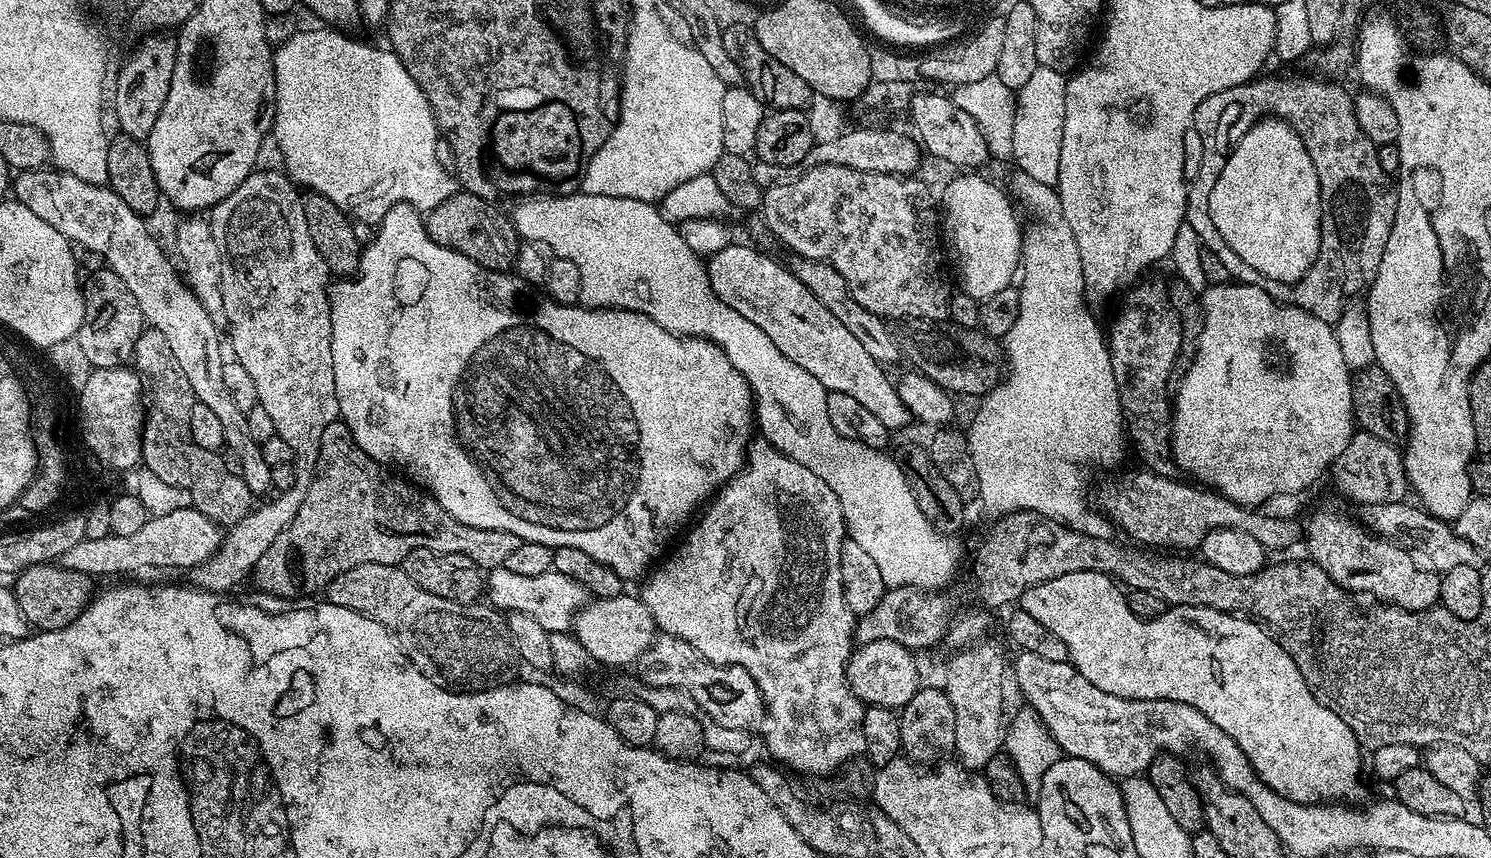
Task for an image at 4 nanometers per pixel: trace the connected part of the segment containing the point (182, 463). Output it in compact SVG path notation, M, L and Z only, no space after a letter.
M170 368L161 374L158 384L152 388L152 414L150 416L149 413L143 423L141 461L162 484L167 487L183 487L191 477L200 478L202 474L208 474L210 461L215 455L192 443L190 415L196 403L193 387L184 375Z

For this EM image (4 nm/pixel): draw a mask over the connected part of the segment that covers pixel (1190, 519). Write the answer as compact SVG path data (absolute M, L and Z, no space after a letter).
M1132 472L1129 476L1124 476L1120 480L1120 485L1112 492L1112 516L1116 519L1116 524L1124 532L1129 532L1133 536L1133 541L1139 542L1144 546L1152 546L1148 544L1161 544L1161 549L1164 550L1188 550L1184 548L1192 548L1192 550L1199 549L1201 542L1204 540L1204 535L1208 532L1213 532L1216 528L1237 528L1242 530L1246 534L1250 534L1250 538L1258 538L1258 542L1266 550L1272 550L1272 548L1288 548L1296 539L1301 539L1302 536L1302 520L1300 524L1300 499L1299 495L1293 494L1290 496L1275 496L1270 498L1266 502L1262 502L1259 506L1241 506L1236 504L1232 500L1228 500L1224 496L1220 495L1219 492L1215 490L1209 490L1204 486L1197 486L1195 483L1192 484L1183 484L1180 480L1171 480L1168 476L1155 476L1152 472Z

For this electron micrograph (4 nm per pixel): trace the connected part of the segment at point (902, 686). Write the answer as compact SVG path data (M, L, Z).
M875 640L869 644L860 644L848 659L846 678L848 689L865 706L882 706L899 710L914 698L922 686L920 672L916 669L916 660L911 651L893 640Z

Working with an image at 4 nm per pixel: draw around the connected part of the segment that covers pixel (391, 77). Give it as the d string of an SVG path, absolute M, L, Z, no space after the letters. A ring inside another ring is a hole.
M328 26L316 27L320 28L312 28L309 32L305 32L305 30L295 32L292 37L275 49L272 58L274 78L276 79L274 136L276 132L276 144L280 147L281 154L284 155L285 166L283 165L283 167L286 169L287 175L301 189L308 188L304 190L317 196L330 198L342 211L348 213L349 217L355 218L357 221L365 220L366 223L372 224L371 226L379 225L380 219L395 204L405 203L412 205L417 210L431 210L446 198L453 196L458 190L457 177L450 172L448 176L447 170L440 165L440 160L436 157L436 136L438 140L436 116L428 104L428 99L414 82L414 78L410 78L410 74L404 68L404 63L397 58L395 52L387 47L384 47L385 49L371 48L370 45L363 44L360 40L351 40L343 31L333 30Z

